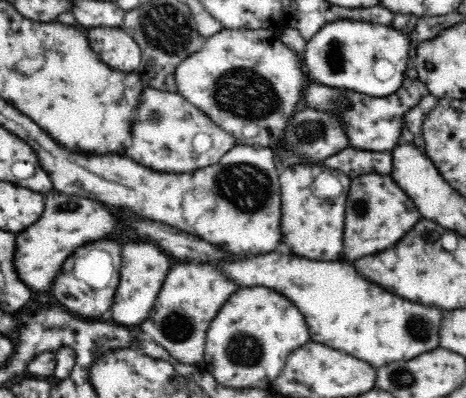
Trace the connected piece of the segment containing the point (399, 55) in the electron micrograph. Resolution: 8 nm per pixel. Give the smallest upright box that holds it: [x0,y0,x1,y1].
[302,19,412,97]

